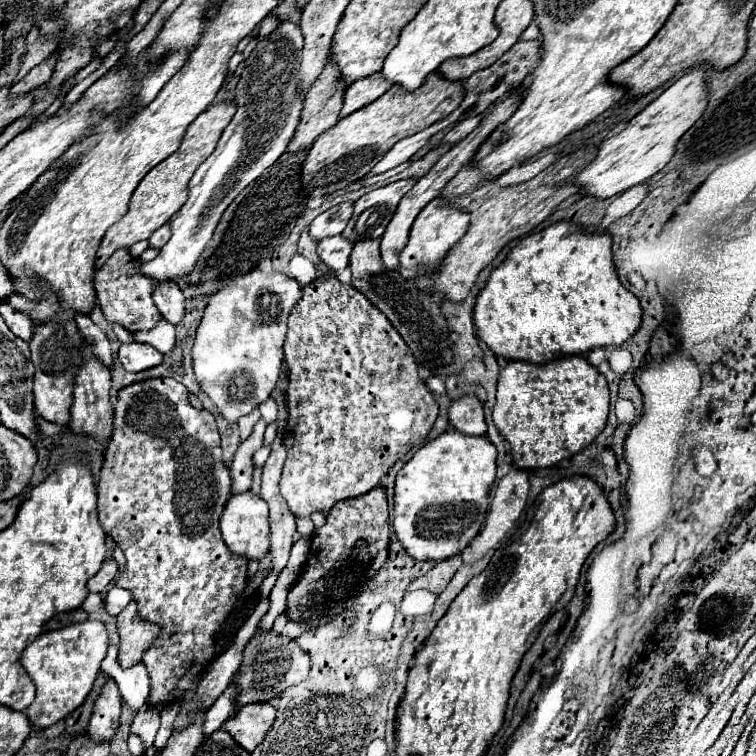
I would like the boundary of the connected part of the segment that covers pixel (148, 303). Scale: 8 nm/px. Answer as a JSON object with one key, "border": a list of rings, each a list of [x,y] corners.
{"border":[[[115,251],[107,263],[95,273],[95,293],[97,293],[97,301],[99,307],[105,315],[105,319],[109,323],[119,323],[123,325],[127,331],[141,331],[141,329],[151,329],[159,319],[159,309],[153,303],[151,291],[153,291],[155,283],[153,279],[141,275],[139,271],[135,271],[133,263],[131,263],[131,253],[129,251]]]}

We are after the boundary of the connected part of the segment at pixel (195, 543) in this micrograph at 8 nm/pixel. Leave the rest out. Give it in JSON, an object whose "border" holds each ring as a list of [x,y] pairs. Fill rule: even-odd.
{"border":[[[157,377],[157,379],[145,379],[133,385],[123,387],[117,393],[117,403],[115,403],[115,417],[113,417],[113,439],[109,441],[107,449],[105,449],[105,459],[103,459],[103,467],[101,467],[101,475],[99,475],[99,487],[97,487],[97,495],[99,495],[99,521],[101,527],[105,529],[107,535],[113,537],[113,541],[121,547],[121,551],[125,553],[125,569],[117,579],[117,587],[123,587],[127,591],[131,591],[133,599],[139,605],[139,617],[151,623],[159,623],[161,625],[161,633],[155,639],[155,643],[149,647],[149,651],[143,655],[143,663],[149,669],[149,677],[151,677],[151,693],[149,693],[149,705],[153,703],[171,703],[175,699],[179,699],[183,695],[185,689],[191,687],[193,679],[205,669],[205,665],[217,655],[217,651],[223,651],[223,647],[217,645],[217,641],[223,639],[223,629],[225,629],[225,621],[235,605],[235,599],[243,593],[245,585],[247,585],[247,559],[233,555],[221,537],[219,531],[219,517],[221,511],[229,499],[229,491],[231,491],[231,477],[227,473],[227,467],[221,459],[221,447],[219,447],[219,433],[217,433],[217,425],[215,425],[215,417],[205,411],[205,409],[195,409],[189,399],[187,399],[189,391],[185,385],[181,385],[175,379],[167,379],[167,377]]]}

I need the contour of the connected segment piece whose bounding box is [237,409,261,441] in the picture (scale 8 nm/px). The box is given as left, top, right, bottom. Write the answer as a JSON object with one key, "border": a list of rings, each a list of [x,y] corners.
{"border":[[[255,409],[255,411],[251,411],[249,415],[245,415],[245,417],[241,417],[239,421],[237,421],[237,425],[239,425],[239,437],[241,437],[241,441],[245,441],[249,435],[251,435],[251,431],[253,431],[253,427],[255,427],[255,423],[261,419],[261,415],[259,415],[259,409]]]}

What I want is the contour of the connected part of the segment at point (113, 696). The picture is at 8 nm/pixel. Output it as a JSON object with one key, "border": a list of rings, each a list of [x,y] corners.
{"border":[[[109,677],[105,685],[99,689],[95,697],[93,715],[89,723],[89,735],[95,741],[109,741],[119,727],[119,713],[121,713],[121,695],[117,683]]]}

